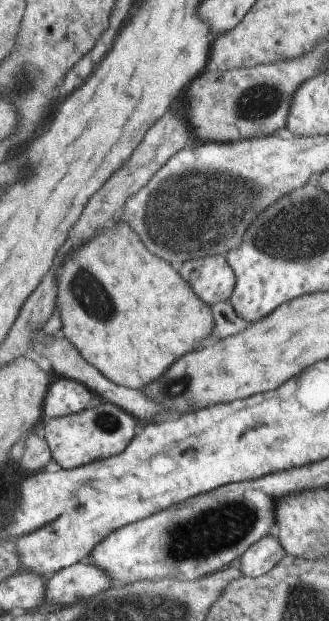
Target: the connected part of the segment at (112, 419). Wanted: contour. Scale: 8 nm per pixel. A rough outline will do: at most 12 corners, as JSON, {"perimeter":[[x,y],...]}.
{"perimeter":[[100,401],[80,415],[46,419],[62,469],[124,455],[138,419]]}

